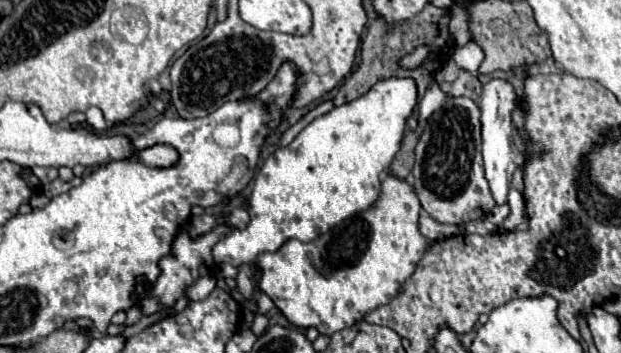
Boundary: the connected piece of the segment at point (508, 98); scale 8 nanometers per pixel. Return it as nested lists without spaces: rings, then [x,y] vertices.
[[[491,79],[481,93],[479,109],[481,109],[481,135],[483,135],[483,161],[485,161],[485,177],[491,189],[491,195],[497,205],[507,203],[507,195],[511,189],[513,171],[525,163],[523,153],[519,153],[511,139],[511,115],[517,107],[519,97],[513,85],[507,79]]]

